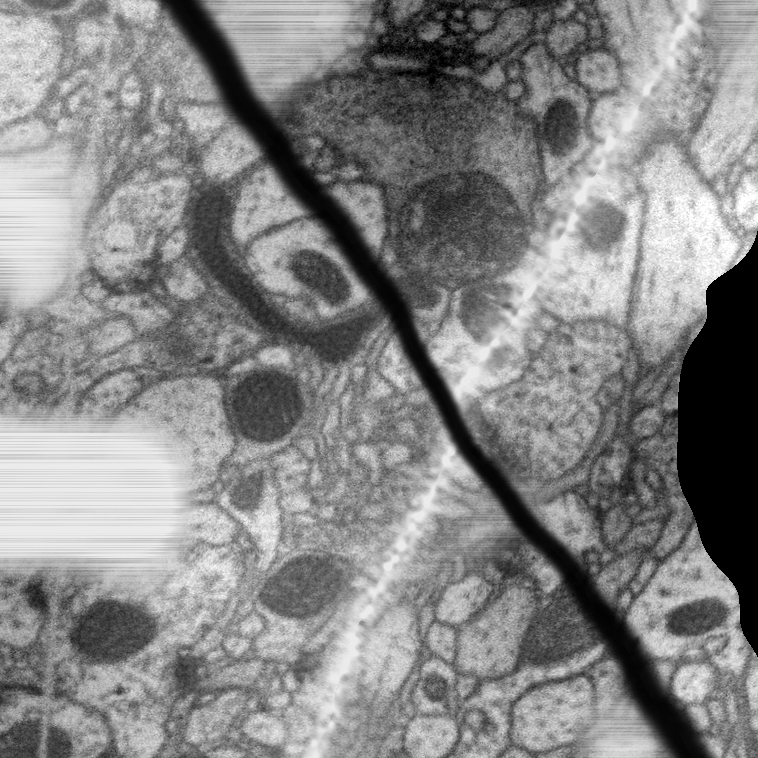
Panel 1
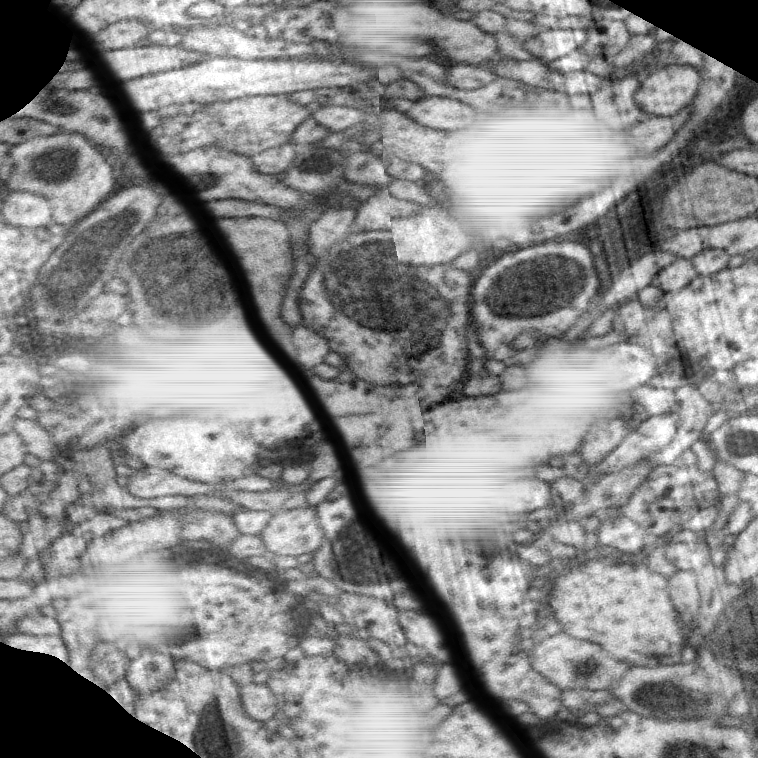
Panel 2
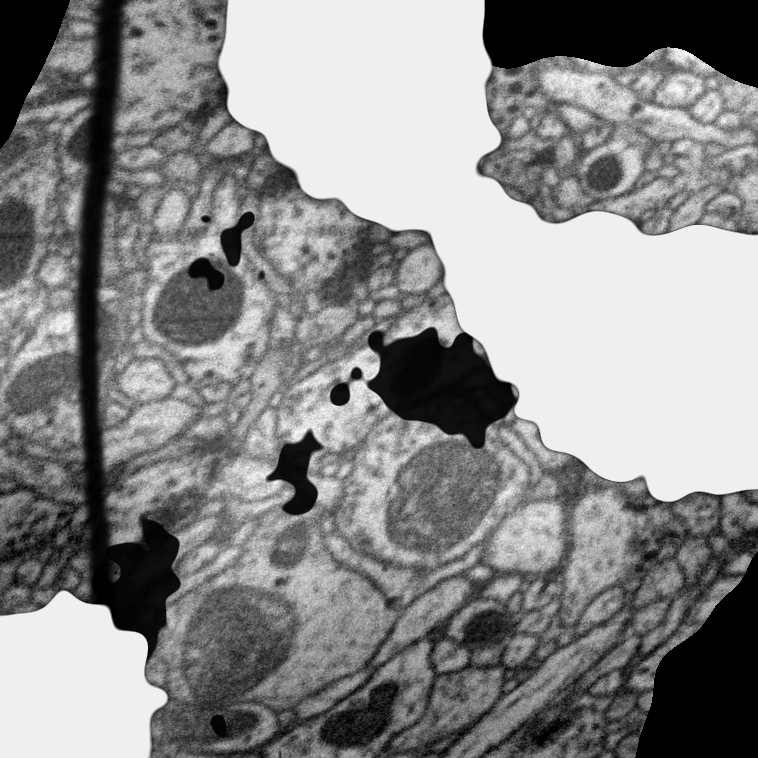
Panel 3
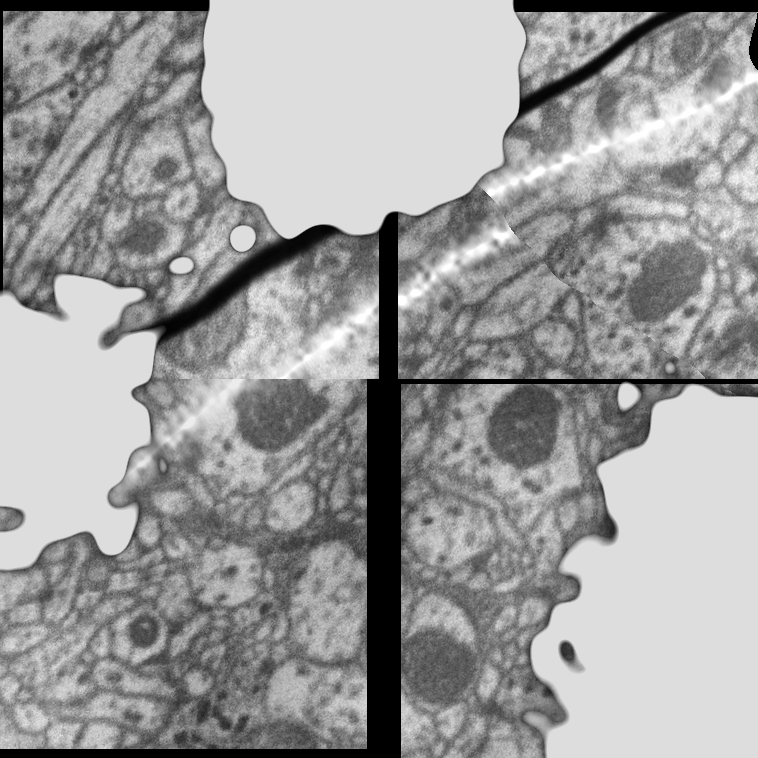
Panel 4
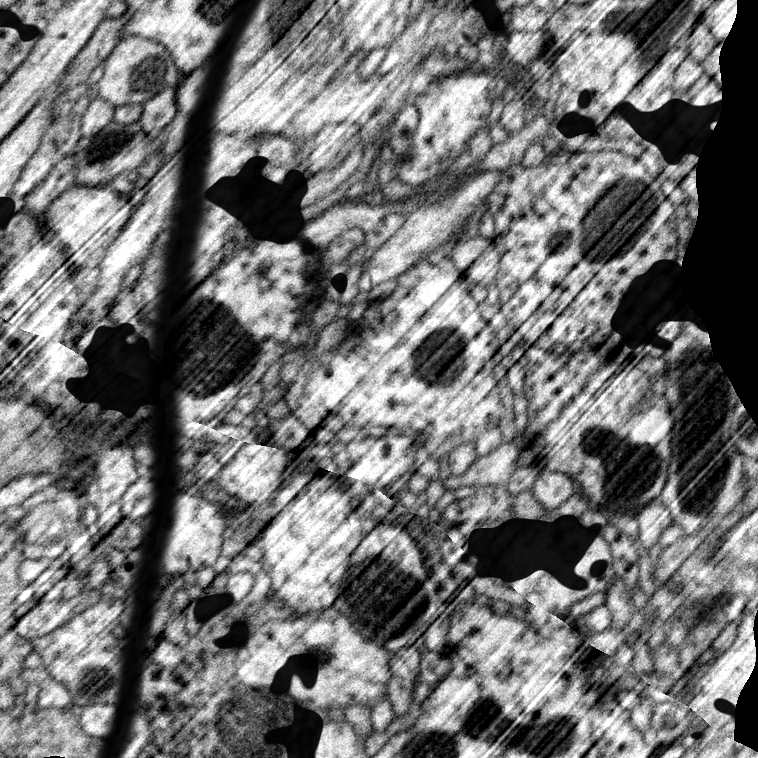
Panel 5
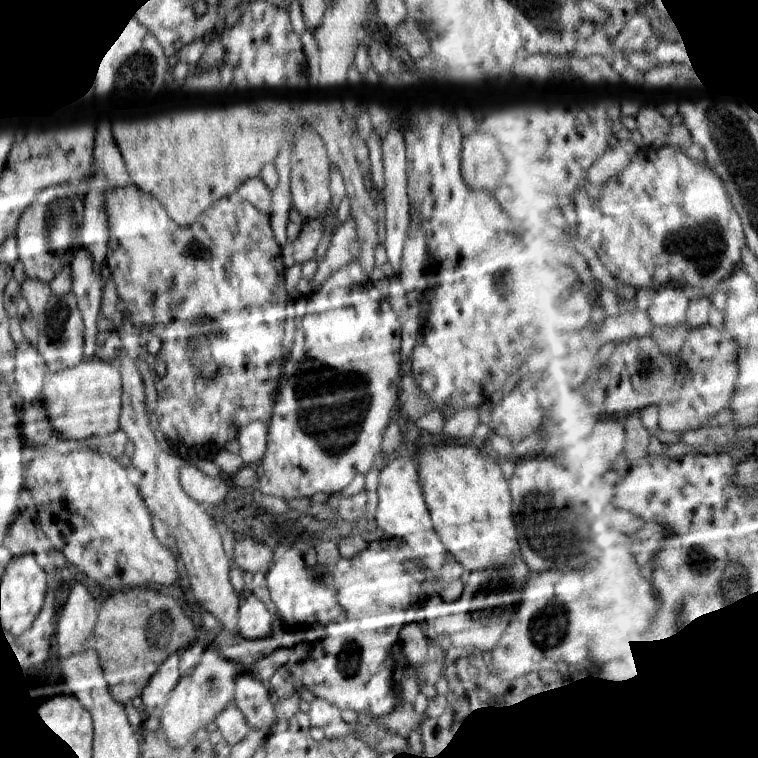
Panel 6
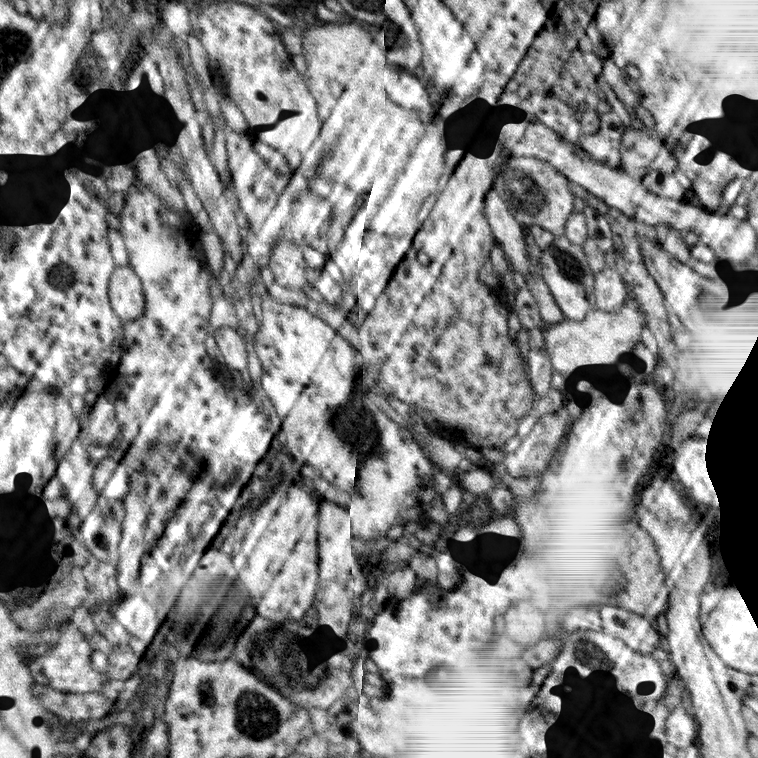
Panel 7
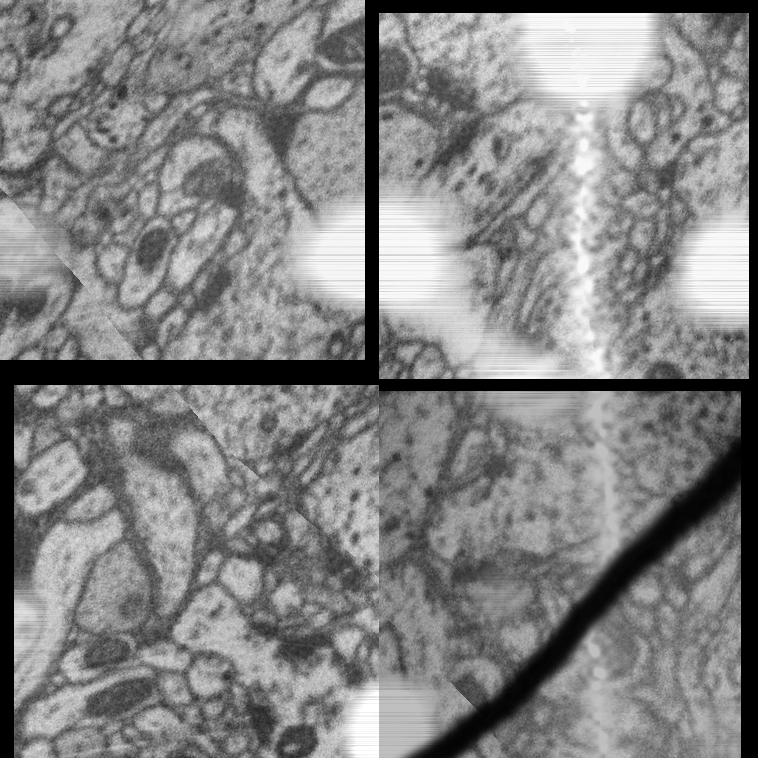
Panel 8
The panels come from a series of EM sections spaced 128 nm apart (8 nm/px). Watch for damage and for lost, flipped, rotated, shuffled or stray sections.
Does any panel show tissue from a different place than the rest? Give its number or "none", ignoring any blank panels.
1

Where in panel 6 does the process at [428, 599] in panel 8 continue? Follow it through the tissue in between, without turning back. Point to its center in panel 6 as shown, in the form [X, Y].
[468, 495]

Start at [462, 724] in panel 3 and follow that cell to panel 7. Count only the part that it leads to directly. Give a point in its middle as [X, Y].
[554, 186]

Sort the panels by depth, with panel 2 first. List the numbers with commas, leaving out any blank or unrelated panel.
2, 3, 4, 5, 6, 7, 8

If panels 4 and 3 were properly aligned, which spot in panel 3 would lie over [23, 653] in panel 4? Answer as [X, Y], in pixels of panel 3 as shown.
[721, 190]

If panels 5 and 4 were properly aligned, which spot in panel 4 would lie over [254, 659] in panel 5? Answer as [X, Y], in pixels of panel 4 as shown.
[279, 697]

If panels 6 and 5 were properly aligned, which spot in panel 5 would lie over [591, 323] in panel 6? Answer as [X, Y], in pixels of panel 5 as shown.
[490, 460]

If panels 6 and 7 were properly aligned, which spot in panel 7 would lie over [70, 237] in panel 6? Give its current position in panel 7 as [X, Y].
[520, 207]

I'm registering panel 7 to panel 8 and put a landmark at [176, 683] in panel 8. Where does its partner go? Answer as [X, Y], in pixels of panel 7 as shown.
[555, 642]

